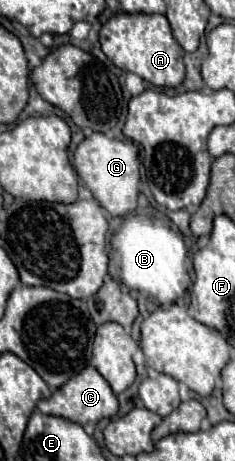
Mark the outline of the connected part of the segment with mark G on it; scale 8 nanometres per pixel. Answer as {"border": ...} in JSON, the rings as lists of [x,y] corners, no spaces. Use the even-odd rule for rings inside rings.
{"border":[[[93,132],[75,148],[73,164],[95,200],[109,210],[111,216],[125,216],[129,210],[135,210],[139,194],[139,148],[131,140],[115,140]]]}

